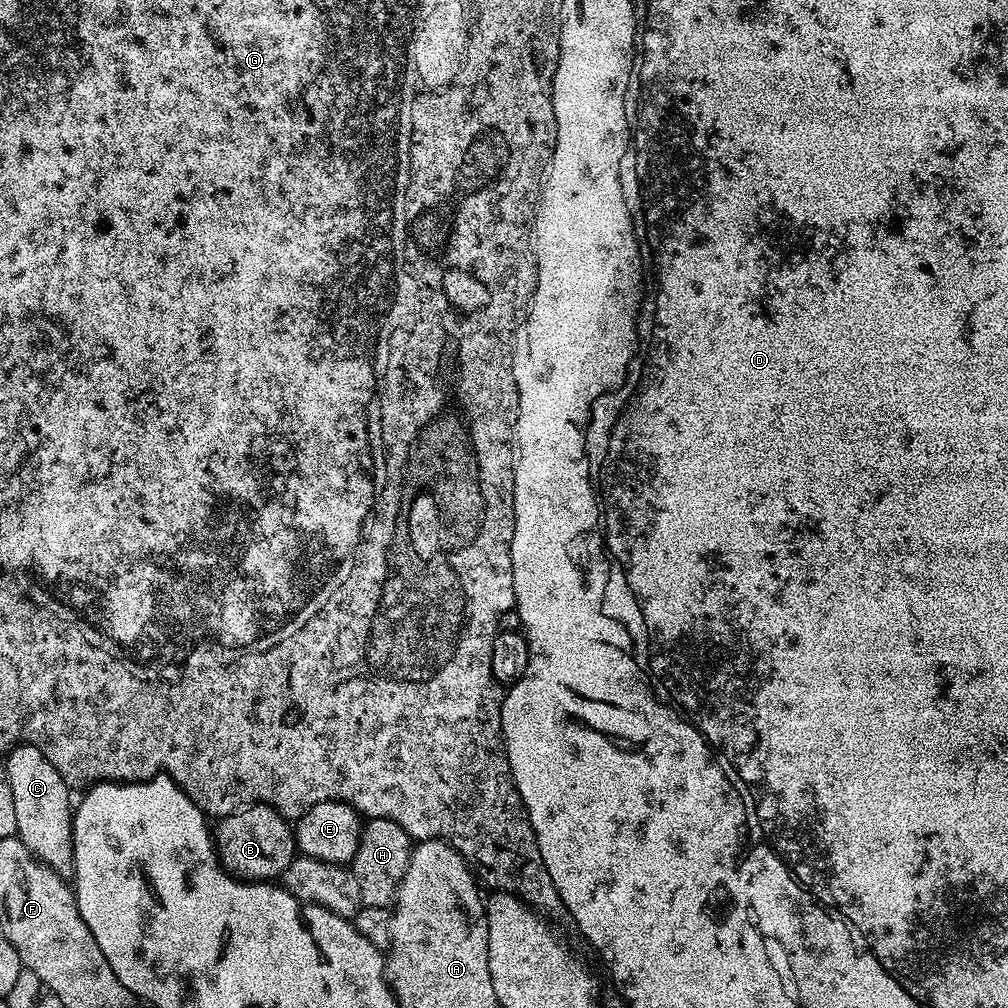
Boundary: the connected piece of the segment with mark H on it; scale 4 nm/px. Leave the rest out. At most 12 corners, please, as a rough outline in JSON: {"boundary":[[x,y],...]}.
{"boundary":[[378,818],[361,827],[350,865],[361,905],[388,908],[413,837]]}

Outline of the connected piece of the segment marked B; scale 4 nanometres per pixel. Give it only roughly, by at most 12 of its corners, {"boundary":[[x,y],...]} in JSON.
{"boundary":[[250,804],[214,828],[217,857],[253,882],[283,877],[293,825]]}

